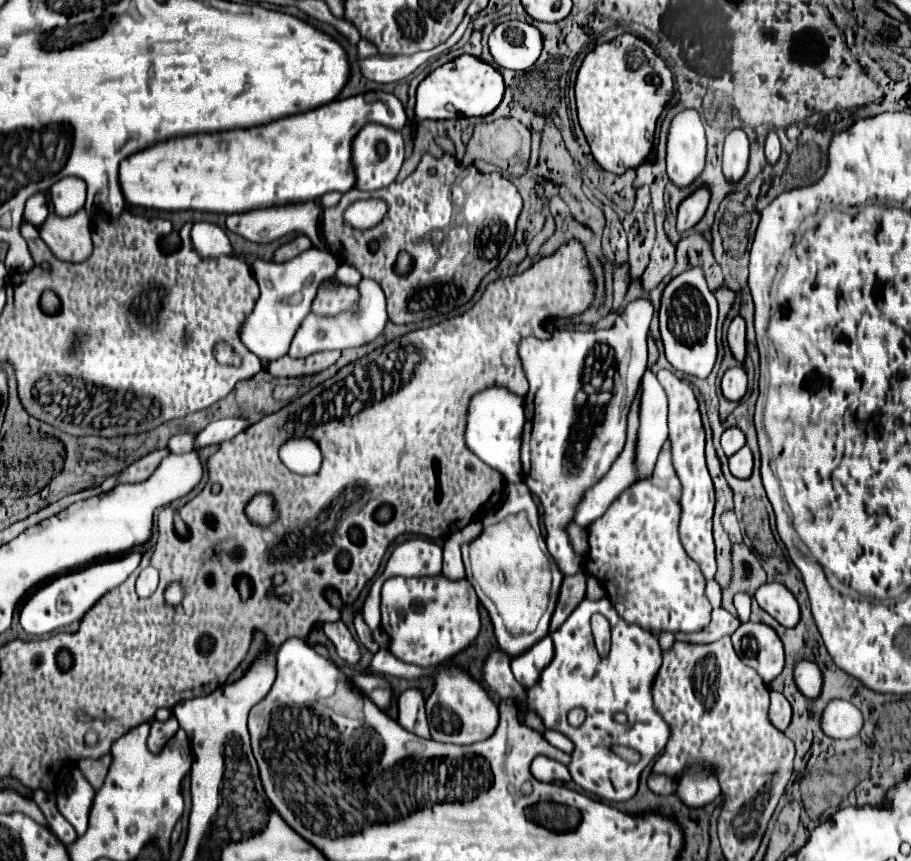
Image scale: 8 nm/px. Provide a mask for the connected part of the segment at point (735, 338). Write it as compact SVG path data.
M735 316L727 330L727 344L733 352L733 358L737 362L743 362L745 358L745 320L741 316Z

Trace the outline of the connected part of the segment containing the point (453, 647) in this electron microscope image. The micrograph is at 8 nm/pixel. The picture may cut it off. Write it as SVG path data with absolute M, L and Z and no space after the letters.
M393 576L381 590L381 628L389 636L389 650L395 658L421 668L437 666L469 648L477 638L481 630L479 598L467 578Z

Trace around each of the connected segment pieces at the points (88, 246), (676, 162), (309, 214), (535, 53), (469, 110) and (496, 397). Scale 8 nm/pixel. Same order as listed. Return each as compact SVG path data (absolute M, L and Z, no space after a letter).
M79 210L69 218L51 214L39 232L59 260L85 262L93 252L91 220L85 210Z
M685 108L675 114L667 134L667 174L679 188L689 186L705 166L705 130L699 112Z
M313 202L289 204L283 208L263 208L245 214L231 214L227 216L227 228L251 242L267 244L289 232L303 232L309 236L309 228L313 228L321 216L321 208Z
M519 20L501 22L489 36L489 52L501 68L525 72L539 58L543 48L541 32Z
M463 54L455 60L433 70L417 88L417 104L415 104L415 122L421 120L445 120L459 116L487 116L491 114L499 102L503 100L505 84L501 74L483 62L481 58Z
M487 388L473 396L469 404L469 418L467 418L467 432L465 440L469 448L481 456L485 464L499 470L507 482L519 482L523 478L521 472L521 434L523 434L523 398L511 394L505 388Z

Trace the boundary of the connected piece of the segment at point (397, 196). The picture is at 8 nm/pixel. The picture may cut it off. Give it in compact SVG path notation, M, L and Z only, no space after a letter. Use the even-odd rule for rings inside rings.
M423 154L419 166L411 176L407 176L403 182L393 182L389 188L381 188L377 192L361 192L361 190L349 190L343 194L337 206L327 208L325 212L331 212L333 220L343 220L345 208L361 198L381 198L387 204L385 218L367 230L357 230L343 222L339 230L339 256L343 262L355 266L363 278L375 280L387 296L387 316L395 324L411 324L421 322L437 316L445 316L451 310L467 304L471 296L475 294L479 286L479 274L483 276L493 270L507 254L515 224L521 212L521 196L517 188L503 178L499 172L481 174L475 166L463 166L455 160L451 154L443 154L441 158L433 158L431 154ZM481 236L485 236L485 254L481 256ZM399 252L409 252L413 258L413 270L405 276L395 272L395 260Z

